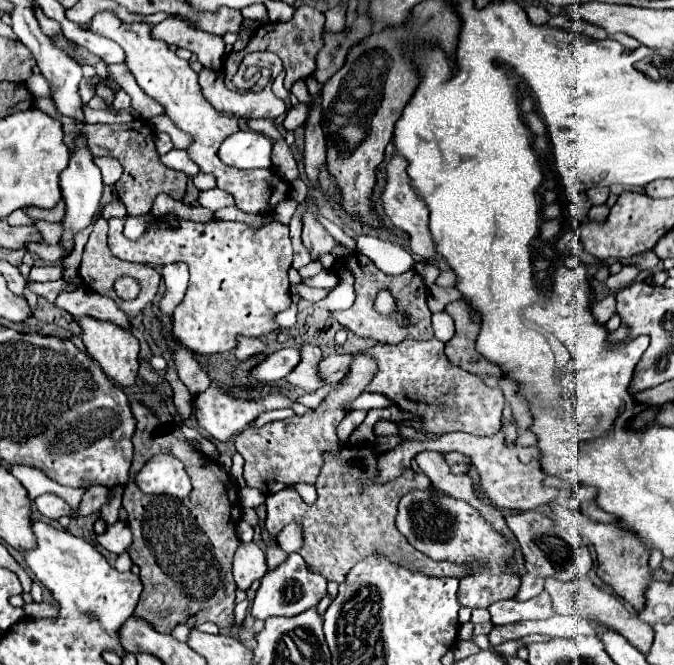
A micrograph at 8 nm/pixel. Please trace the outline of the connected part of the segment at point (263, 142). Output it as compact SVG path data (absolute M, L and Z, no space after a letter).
M240 130L224 138L218 152L224 164L240 170L272 168L270 154L272 154L272 140L252 130Z

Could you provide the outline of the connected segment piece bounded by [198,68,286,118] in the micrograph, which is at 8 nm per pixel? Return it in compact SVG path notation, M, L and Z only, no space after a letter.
M202 68L198 82L208 102L224 114L242 118L278 118L286 112L286 102L274 96L272 82L262 92L230 92L224 86L224 70L210 68Z

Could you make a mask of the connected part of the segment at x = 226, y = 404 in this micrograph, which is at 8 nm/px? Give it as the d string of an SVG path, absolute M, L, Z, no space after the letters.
M212 382L208 386L208 390L204 390L202 394L198 394L194 398L194 406L196 406L196 420L200 424L200 428L204 428L214 440L218 442L228 442L230 438L234 438L236 434L240 434L244 428L248 428L260 414L270 412L270 410L278 410L278 408L288 408L292 404L292 400L284 394L284 392L270 392L266 396L262 396L260 400L244 400L244 398L234 398L232 394L226 392L226 388L222 388L218 382Z

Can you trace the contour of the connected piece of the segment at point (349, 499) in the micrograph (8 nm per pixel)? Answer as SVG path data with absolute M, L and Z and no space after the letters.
M344 452L328 454L324 456L326 464L316 480L316 492L318 500L308 506L294 488L280 490L266 498L268 516L266 516L266 529L272 536L276 536L290 522L300 522L304 526L304 548L298 552L308 568L326 580L334 580L338 584L344 582L350 568L362 560L364 556L372 552L384 552L386 556L392 556L392 560L404 560L410 568L416 568L420 572L428 572L428 576L466 576L468 572L478 572L476 566L458 566L448 562L436 562L428 560L422 552L412 548L404 536L396 530L394 518L400 498L410 492L412 488L426 490L430 488L430 480L424 474L418 474L414 470L406 470L400 478L376 486L372 484L372 476L376 474L374 466L368 466L368 470L362 470L354 462L344 462Z

